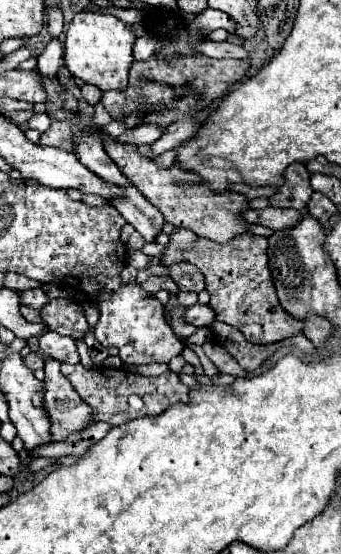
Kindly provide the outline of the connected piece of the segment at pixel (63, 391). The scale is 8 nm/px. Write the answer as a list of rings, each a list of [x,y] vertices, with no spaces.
[[[55,359],[45,361],[45,409],[51,417],[53,441],[63,441],[91,425],[89,405],[77,395]]]

